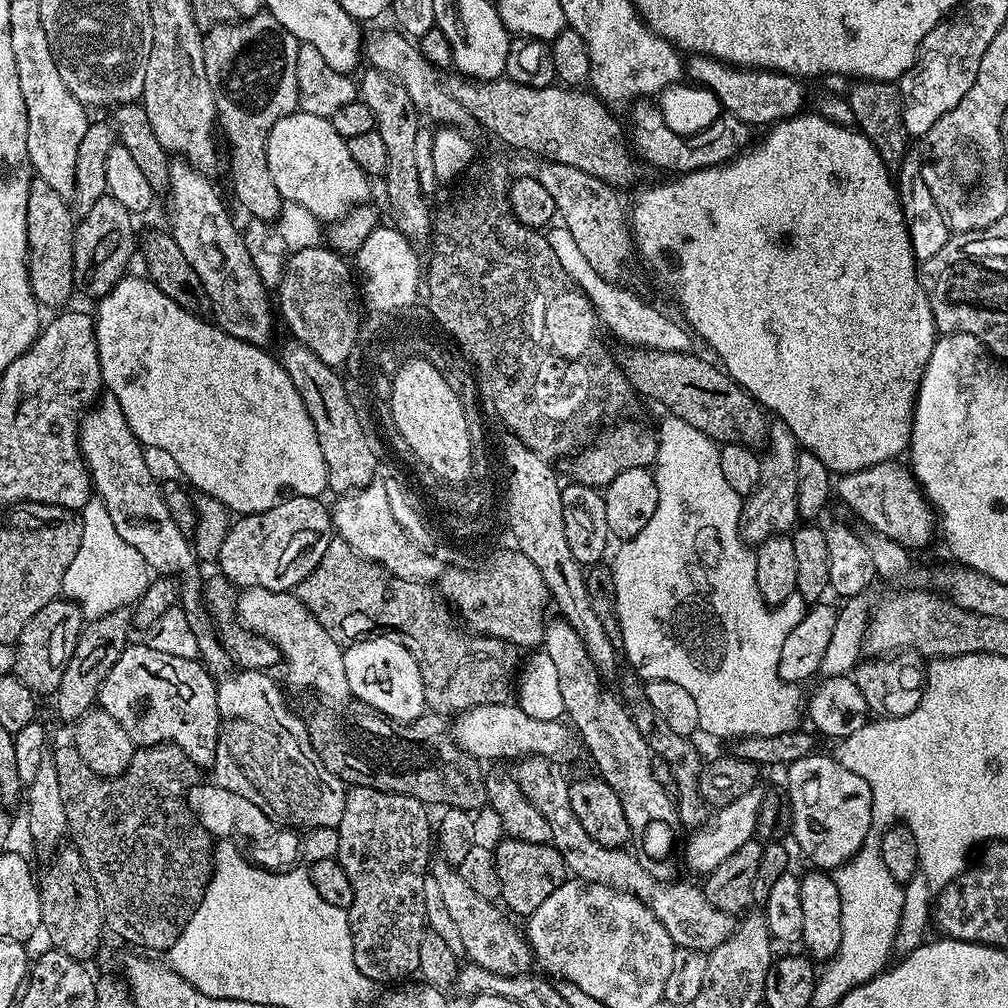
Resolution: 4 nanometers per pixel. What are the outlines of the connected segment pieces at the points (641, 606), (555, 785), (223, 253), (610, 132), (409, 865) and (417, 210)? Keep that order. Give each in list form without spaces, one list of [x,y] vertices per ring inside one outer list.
[[[671,414],[665,415],[665,420],[658,427],[658,454],[654,465],[654,475],[658,486],[658,510],[654,510],[654,518],[638,530],[634,537],[625,539],[624,544],[616,552],[616,557],[610,560],[610,567],[614,574],[614,586],[616,587],[616,613],[620,619],[622,630],[622,656],[628,659],[631,671],[636,673],[644,682],[650,680],[665,680],[683,686],[688,693],[698,702],[699,731],[709,732],[712,736],[732,736],[731,738],[743,738],[746,736],[773,736],[783,732],[797,731],[796,724],[802,720],[802,700],[800,704],[800,688],[795,684],[787,684],[778,674],[778,662],[782,654],[782,642],[786,642],[786,634],[802,622],[806,605],[801,596],[791,596],[779,601],[775,606],[770,606],[764,595],[758,590],[756,581],[756,554],[755,551],[740,536],[740,510],[742,498],[726,482],[724,464],[720,461],[720,448],[702,430],[695,429],[682,418]]]
[[[526,756],[516,766],[514,775],[522,794],[526,794],[538,814],[542,814],[542,818],[550,822],[551,845],[558,850],[558,854],[562,854],[564,865],[575,879],[627,890],[632,896],[639,897],[666,926],[677,948],[689,948],[707,954],[722,946],[722,942],[726,942],[726,938],[735,932],[737,917],[714,906],[703,887],[695,888],[692,884],[676,884],[677,882],[654,878],[633,853],[632,857],[624,848],[607,848],[602,846],[602,842],[594,842],[594,838],[586,834],[582,822],[578,822],[574,809],[570,807],[570,780],[569,777],[564,777],[557,761],[545,756]]]
[[[176,158],[169,163],[166,189],[169,224],[167,227],[172,233],[174,242],[178,242],[182,255],[190,261],[190,266],[194,266],[198,278],[202,278],[202,286],[206,286],[206,294],[212,303],[210,316],[216,327],[239,340],[268,346],[272,340],[272,312],[274,316],[273,301],[272,304],[268,301],[270,289],[263,284],[254,262],[251,261],[241,229],[239,227],[236,229],[223,198],[216,193],[215,186],[208,179],[207,175],[197,172],[192,165],[182,159]]]
[[[454,76],[454,79],[447,81],[447,87],[476,124],[478,122],[510,146],[544,156],[540,158],[551,163],[574,166],[618,190],[634,183],[642,174],[639,161],[629,148],[625,129],[623,132],[621,124],[610,114],[611,109],[591,91],[582,92],[583,89],[560,84],[540,88],[522,86],[521,83],[514,83],[505,77],[496,80],[471,80],[468,77]]]
[[[355,786],[349,787],[347,794],[346,810],[342,810],[342,822],[336,829],[336,859],[345,870],[353,890],[353,904],[346,911],[354,942],[354,966],[358,966],[358,970],[362,970],[362,974],[377,985],[404,982],[420,966],[418,949],[422,946],[428,919],[424,878],[429,875],[430,861],[434,856],[434,824],[428,821],[429,809],[413,796]]]
[[[369,67],[367,71],[359,73],[358,96],[366,106],[370,106],[370,114],[374,114],[376,123],[375,131],[382,134],[382,142],[386,146],[386,170],[382,183],[384,183],[384,192],[388,195],[388,204],[392,207],[392,216],[396,219],[394,227],[411,242],[427,241],[432,230],[432,212],[430,208],[428,210],[429,197],[425,196],[422,186],[419,185],[416,161],[417,133],[422,127],[421,112],[416,109],[414,102],[410,102],[410,94],[406,94],[406,90],[402,90],[402,86],[394,78],[390,78],[385,72],[379,72],[377,68]]]

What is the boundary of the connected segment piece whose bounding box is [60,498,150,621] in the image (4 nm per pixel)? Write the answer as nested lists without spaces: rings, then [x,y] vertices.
[[[93,498],[82,509],[82,542],[78,546],[78,554],[66,566],[66,574],[62,578],[61,593],[73,600],[80,607],[85,621],[97,620],[119,608],[135,605],[140,595],[146,590],[150,579],[147,562],[114,530],[110,522],[110,514],[106,514],[106,506],[99,499]]]

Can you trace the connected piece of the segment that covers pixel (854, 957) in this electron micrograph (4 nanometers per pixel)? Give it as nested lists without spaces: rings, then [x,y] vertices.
[[[876,842],[864,843],[853,856],[834,872],[836,885],[838,886],[838,898],[842,898],[842,942],[840,949],[827,961],[828,976],[832,984],[839,990],[857,988],[870,978],[874,978],[885,967],[888,952],[893,951],[895,934],[892,928],[898,930],[899,918],[902,908],[896,908],[896,904],[903,904],[904,889],[899,892],[896,889],[901,887],[900,883],[886,870],[886,862],[882,862],[880,845]]]

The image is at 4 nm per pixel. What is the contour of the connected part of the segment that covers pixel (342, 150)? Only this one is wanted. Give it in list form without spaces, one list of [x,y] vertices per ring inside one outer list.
[[[299,110],[283,116],[274,122],[266,150],[270,178],[274,178],[280,197],[306,207],[321,222],[343,220],[353,208],[363,205],[372,192],[370,178],[350,158],[348,142],[334,130],[327,116]]]

